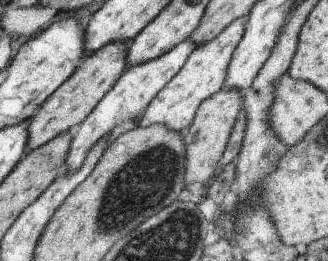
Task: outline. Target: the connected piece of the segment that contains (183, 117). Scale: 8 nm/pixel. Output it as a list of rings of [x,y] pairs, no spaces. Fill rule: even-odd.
[[[237,18],[232,21],[217,37],[207,41],[205,45],[197,45],[187,58],[179,73],[173,77],[165,89],[157,93],[157,97],[149,102],[149,107],[140,117],[139,126],[149,127],[150,125],[165,125],[173,133],[184,133],[192,124],[197,109],[203,101],[219,93],[225,83],[227,69],[231,61],[233,50],[237,47],[245,29],[248,18]]]

